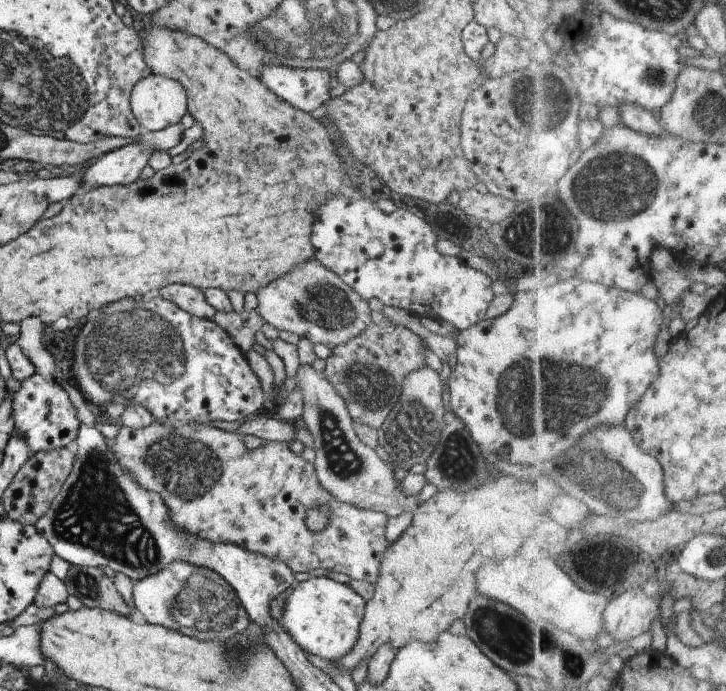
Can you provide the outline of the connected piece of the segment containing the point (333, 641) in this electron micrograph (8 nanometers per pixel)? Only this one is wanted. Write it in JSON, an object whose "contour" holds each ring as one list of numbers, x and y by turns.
{"contour":[[310,576,293,585,279,624,303,652,335,662,353,648,364,608,365,601,349,585,328,577]]}

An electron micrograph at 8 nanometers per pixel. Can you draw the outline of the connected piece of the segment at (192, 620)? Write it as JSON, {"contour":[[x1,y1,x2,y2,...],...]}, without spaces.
{"contour":[[171,562,157,574,134,581,131,596,135,610,143,615,147,623,197,640,229,640,243,633,250,621,233,588,219,574,187,562]]}

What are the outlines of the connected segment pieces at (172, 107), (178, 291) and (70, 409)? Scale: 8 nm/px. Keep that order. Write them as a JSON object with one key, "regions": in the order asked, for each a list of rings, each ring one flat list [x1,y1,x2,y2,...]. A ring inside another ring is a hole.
{"regions":[[[149,72,129,95,130,110,144,132,179,123,187,112,187,96,173,79]],[[169,284,165,288,159,290,161,298,173,302,181,310,188,312,190,315,201,319,210,319,215,314,215,309,211,308,203,293,193,286,185,286,185,284]],[[33,373,21,381,19,390,13,392,12,396,13,431,25,440,29,455,57,450,75,440,80,423,75,416,75,407,69,401,67,391,63,390,60,384]]]}

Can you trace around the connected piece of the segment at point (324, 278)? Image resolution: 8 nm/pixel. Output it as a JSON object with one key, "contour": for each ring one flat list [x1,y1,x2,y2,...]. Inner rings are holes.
{"contour":[[315,259,293,266,289,274,275,278,267,286,255,290,254,294,257,298,254,310,263,322,329,348,345,344,372,323,367,300,355,294,339,276]]}

